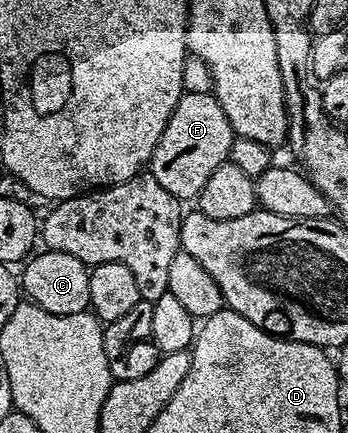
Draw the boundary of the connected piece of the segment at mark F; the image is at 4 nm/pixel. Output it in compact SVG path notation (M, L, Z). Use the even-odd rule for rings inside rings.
M184 92L177 102L169 122L165 126L165 134L161 134L161 142L157 142L157 150L153 150L153 158L149 165L149 174L169 190L180 202L194 201L199 192L209 182L209 177L217 166L228 163L231 154L231 144L235 141L234 130L229 126L229 118L225 118L225 110L221 110L221 102L211 93L189 94Z

